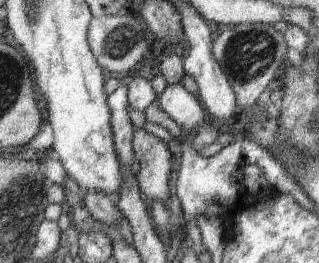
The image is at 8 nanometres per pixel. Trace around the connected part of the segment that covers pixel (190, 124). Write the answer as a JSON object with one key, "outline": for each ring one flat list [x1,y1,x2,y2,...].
{"outline":[[182,83,168,85,164,92,158,96,159,105,163,110,178,123,182,125,183,133,187,131,186,139,191,138,193,128,199,127,204,122,204,111,202,103,190,94]]}

